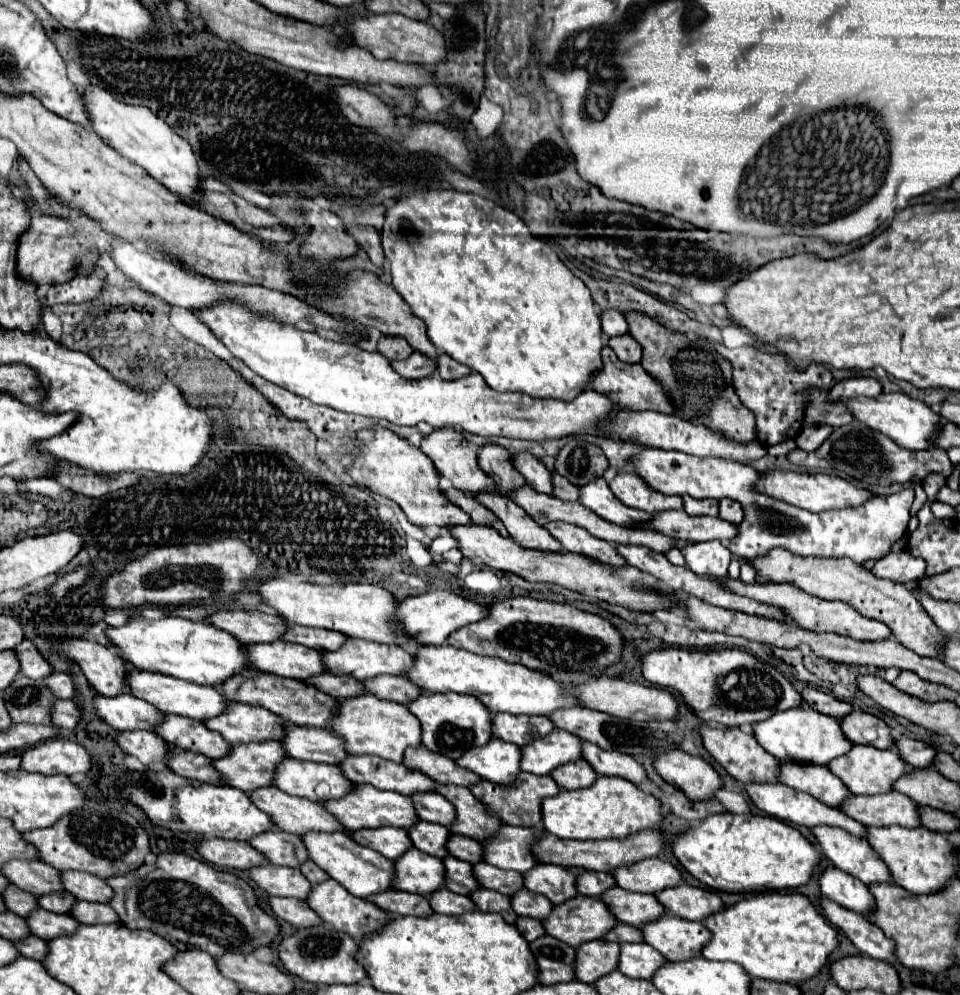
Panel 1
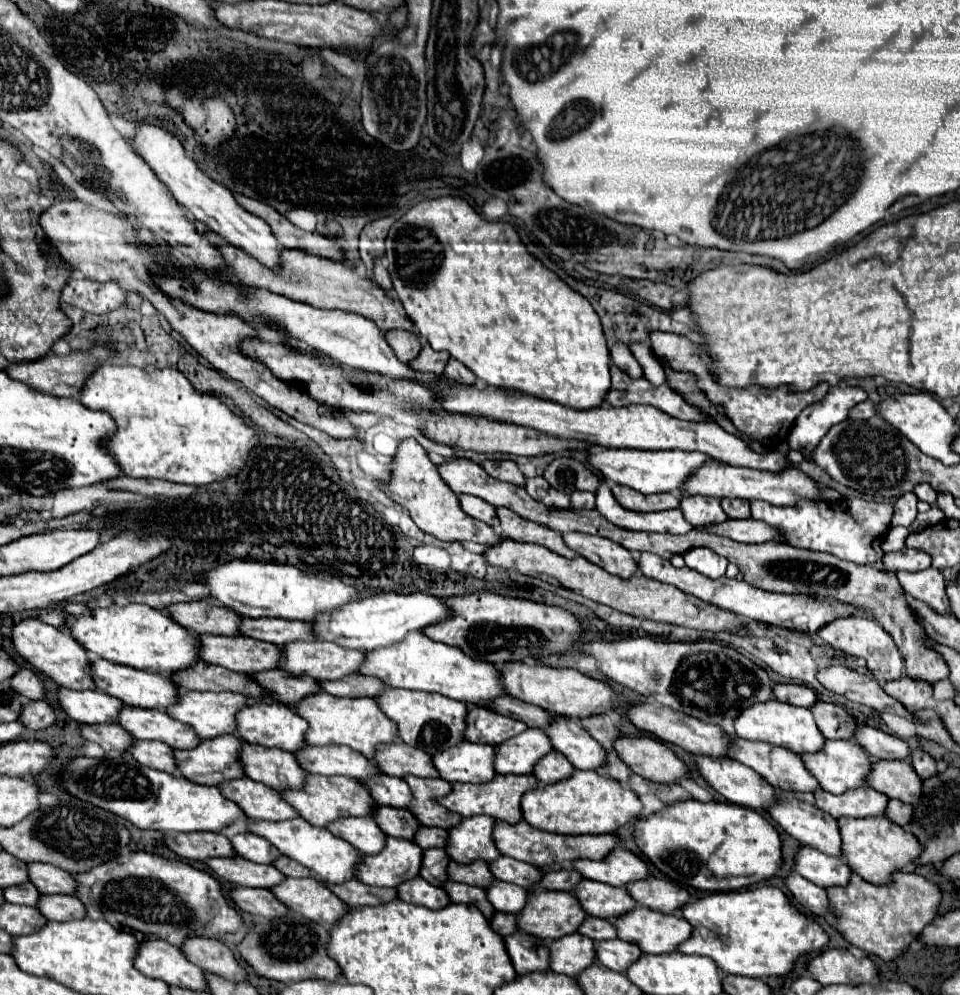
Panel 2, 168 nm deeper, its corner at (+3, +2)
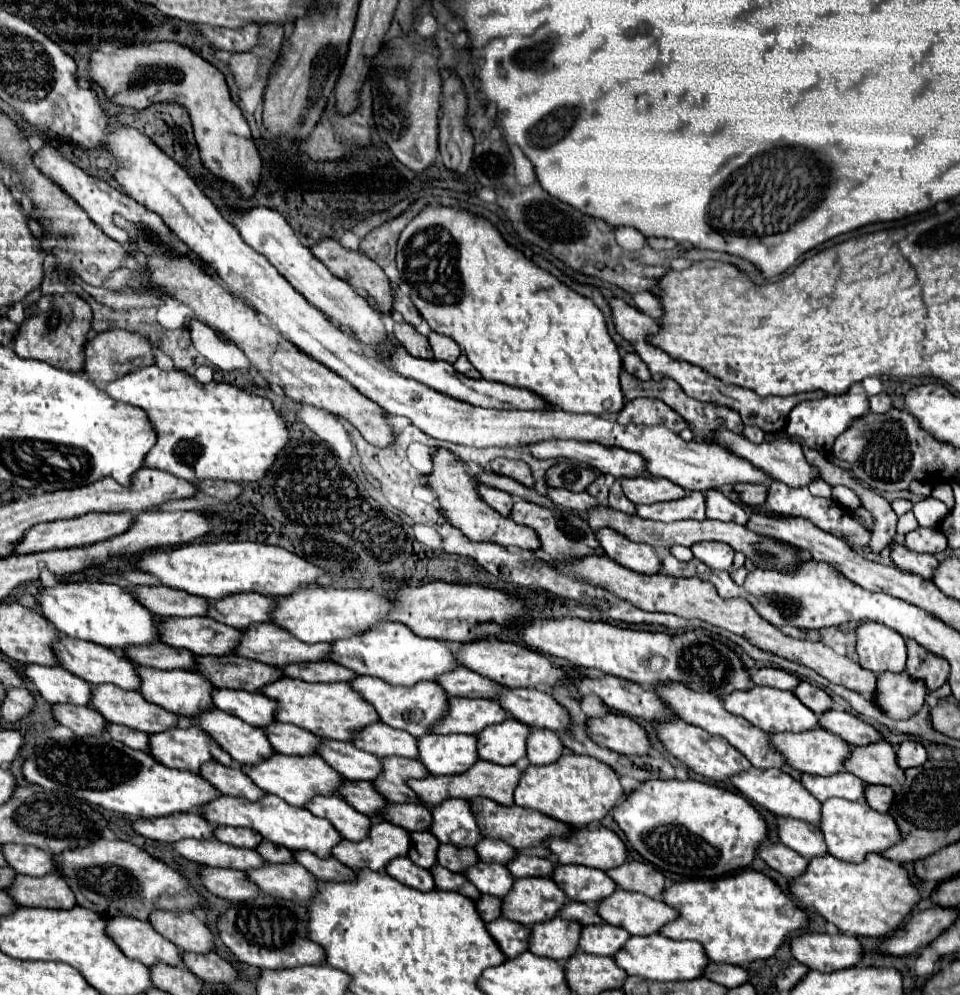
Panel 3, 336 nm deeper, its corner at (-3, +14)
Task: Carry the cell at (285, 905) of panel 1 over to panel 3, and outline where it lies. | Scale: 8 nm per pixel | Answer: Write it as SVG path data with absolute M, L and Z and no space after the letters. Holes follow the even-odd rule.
M201 867L199 879L203 887L215 897L227 901L247 901L257 897L261 891L245 877L243 871L219 869L219 867Z

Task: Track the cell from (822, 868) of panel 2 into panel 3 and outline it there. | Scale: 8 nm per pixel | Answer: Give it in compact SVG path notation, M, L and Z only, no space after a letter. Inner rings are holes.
M777 817L777 835L781 843L785 843L787 847L791 847L807 859L827 855L823 833L817 825L791 817Z

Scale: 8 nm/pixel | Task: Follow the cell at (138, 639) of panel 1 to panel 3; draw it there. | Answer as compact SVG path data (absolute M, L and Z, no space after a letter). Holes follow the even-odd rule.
M57 583L55 587L43 587L35 595L39 613L63 635L91 641L97 645L103 645L107 649L125 649L127 645L147 645L151 641L157 641L157 623L159 617L151 615L131 593L121 589L119 585L107 585L107 583Z

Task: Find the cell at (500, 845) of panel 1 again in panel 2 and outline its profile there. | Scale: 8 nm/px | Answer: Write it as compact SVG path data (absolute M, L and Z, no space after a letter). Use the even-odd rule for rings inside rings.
M475 815L463 819L457 827L449 829L449 845L447 845L447 855L457 861L457 863L471 863L473 859L467 859L467 851L479 853L479 859L485 861L495 861L501 857L501 851L497 849L493 841L493 829L497 821L493 817L485 815Z

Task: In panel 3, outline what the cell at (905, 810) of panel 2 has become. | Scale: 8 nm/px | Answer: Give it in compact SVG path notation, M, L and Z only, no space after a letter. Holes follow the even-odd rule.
M867 785L865 799L867 799L867 805L871 805L871 809L875 809L879 813L887 813L887 809L893 803L893 791L889 787L881 787L881 785Z

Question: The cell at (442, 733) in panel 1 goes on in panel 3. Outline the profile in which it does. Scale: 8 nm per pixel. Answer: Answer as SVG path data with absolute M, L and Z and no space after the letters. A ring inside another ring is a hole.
M355 677L349 681L353 685L355 691L359 691L359 695L371 703L379 715L379 721L395 727L395 729L403 729L407 733L411 733L413 737L421 737L429 733L429 727L437 721L443 719L443 715L447 713L447 693L433 681L423 681L419 685L411 685L411 687L395 687L389 685L385 681L379 681L375 677Z

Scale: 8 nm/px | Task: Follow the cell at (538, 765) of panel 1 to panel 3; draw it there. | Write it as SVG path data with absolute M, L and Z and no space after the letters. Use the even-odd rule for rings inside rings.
M507 719L499 725L491 725L477 733L479 737L479 757L497 765L515 765L517 759L525 757L525 741L531 727Z

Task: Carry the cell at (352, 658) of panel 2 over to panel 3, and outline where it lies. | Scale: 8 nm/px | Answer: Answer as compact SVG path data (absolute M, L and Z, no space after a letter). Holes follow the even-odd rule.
M269 623L251 625L241 633L243 641L239 641L239 649L235 649L235 655L261 661L273 667L283 667L301 661L323 661L329 649L327 643L303 643L291 637L287 631L277 629Z

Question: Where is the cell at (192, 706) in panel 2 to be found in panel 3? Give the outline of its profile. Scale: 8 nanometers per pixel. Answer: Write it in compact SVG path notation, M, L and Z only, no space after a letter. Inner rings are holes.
M137 665L137 669L139 669L139 681L143 681L143 685L139 687L139 693L143 697L147 697L149 703L155 703L155 705L163 707L165 711L171 711L171 713L183 715L183 717L195 717L197 713L203 713L213 707L211 689L215 689L215 687L209 681L205 681L205 677L201 677L199 673L183 671L183 669L159 671L159 669L139 667L139 665Z

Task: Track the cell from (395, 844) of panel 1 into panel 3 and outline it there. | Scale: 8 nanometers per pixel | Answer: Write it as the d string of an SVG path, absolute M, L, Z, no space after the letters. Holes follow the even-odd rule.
M315 797L307 809L327 819L343 839L347 841L361 841L367 837L367 831L371 827L371 819L359 811L355 811L345 799L341 797Z

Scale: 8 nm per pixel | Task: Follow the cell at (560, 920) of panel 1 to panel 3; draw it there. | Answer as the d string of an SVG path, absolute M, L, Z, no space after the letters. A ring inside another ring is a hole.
M549 877L515 879L511 891L503 897L503 917L527 927L533 923L541 923L545 919L553 919L557 915L557 911L565 905L565 901L567 901L565 893Z

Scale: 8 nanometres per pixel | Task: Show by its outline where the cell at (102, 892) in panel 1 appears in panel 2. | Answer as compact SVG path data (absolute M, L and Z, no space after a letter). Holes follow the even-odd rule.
M29 863L29 879L31 883L45 895L75 895L77 879L71 873L57 869L47 863Z

